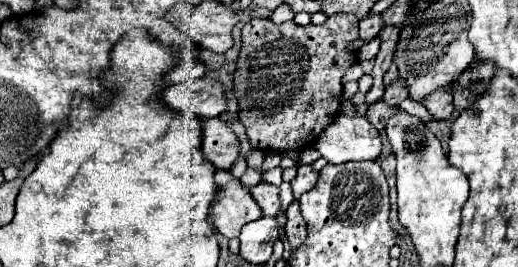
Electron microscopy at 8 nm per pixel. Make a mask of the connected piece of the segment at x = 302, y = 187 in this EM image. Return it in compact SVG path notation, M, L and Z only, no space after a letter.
M301 164L301 166L297 168L295 180L291 182L291 186L293 186L293 196L299 198L301 194L309 192L309 190L317 184L317 178L319 178L319 172L313 170L311 164Z

